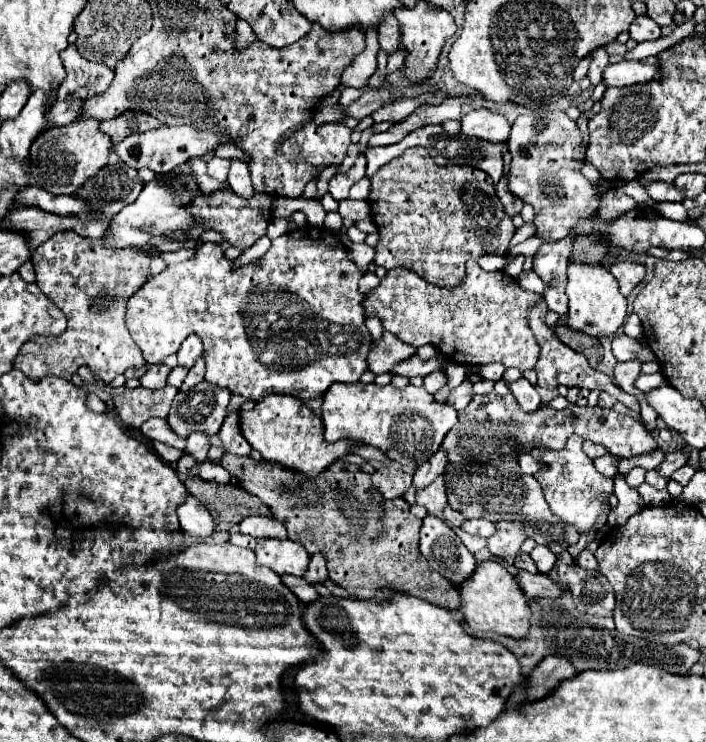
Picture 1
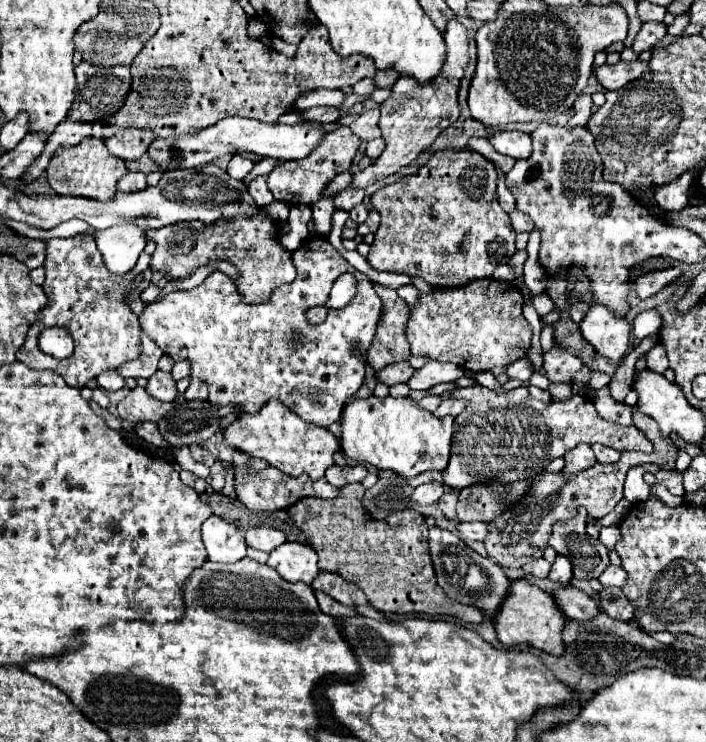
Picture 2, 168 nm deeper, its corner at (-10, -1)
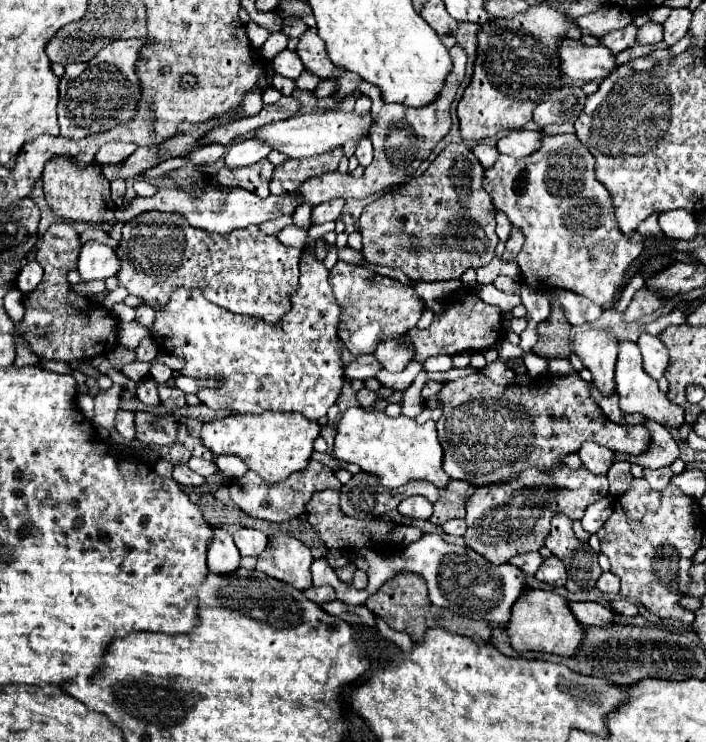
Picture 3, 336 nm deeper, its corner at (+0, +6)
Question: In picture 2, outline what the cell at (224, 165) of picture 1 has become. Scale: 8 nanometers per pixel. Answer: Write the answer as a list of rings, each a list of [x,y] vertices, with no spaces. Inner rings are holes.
[[[235,154],[235,156],[231,158],[229,166],[227,166],[227,174],[229,174],[231,178],[235,178],[235,180],[243,180],[243,178],[247,176],[247,172],[251,172],[253,164],[255,164],[255,162],[253,162],[251,158],[245,158],[245,156]]]

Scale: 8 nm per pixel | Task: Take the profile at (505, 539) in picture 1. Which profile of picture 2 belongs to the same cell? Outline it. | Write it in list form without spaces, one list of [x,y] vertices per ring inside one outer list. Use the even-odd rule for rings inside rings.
[[[661,432],[653,434],[653,446],[655,446],[655,452],[651,452],[651,454],[623,452],[621,458],[613,464],[595,464],[591,470],[577,474],[575,482],[563,482],[563,474],[559,474],[559,472],[535,476],[535,482],[531,484],[533,492],[527,494],[529,498],[521,500],[513,510],[505,512],[501,518],[489,522],[489,536],[485,538],[487,554],[503,568],[521,568],[523,564],[527,564],[535,558],[541,558],[543,548],[547,546],[547,538],[551,534],[551,526],[557,520],[563,520],[563,518],[569,518],[571,514],[575,514],[575,510],[579,506],[587,508],[589,516],[603,518],[623,498],[623,482],[625,482],[625,474],[631,466],[655,462],[665,470],[675,468],[677,446],[669,444]]]

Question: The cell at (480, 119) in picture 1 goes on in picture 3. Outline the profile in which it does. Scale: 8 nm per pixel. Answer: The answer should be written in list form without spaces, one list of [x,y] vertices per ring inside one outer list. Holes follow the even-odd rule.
[[[521,129],[521,131],[513,131],[511,135],[501,137],[497,141],[499,153],[505,153],[505,155],[511,155],[517,159],[533,155],[539,147],[541,147],[541,131]]]

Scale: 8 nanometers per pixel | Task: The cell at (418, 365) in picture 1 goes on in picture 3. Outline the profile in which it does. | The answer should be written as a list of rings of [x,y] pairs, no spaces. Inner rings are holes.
[[[371,355],[355,357],[351,363],[345,365],[345,377],[349,379],[369,379],[377,375],[377,361],[373,361]]]

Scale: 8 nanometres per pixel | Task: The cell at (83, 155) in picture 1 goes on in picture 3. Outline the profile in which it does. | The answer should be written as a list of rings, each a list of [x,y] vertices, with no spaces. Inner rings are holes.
[[[51,159],[43,171],[43,191],[53,215],[63,221],[113,223],[115,219],[115,205],[109,197],[109,181],[101,175],[101,167],[89,165],[81,171],[77,169],[77,163],[71,163],[71,159]]]

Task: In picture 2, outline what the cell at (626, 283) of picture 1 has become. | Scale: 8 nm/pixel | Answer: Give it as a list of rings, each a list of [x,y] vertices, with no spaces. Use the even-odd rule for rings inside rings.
[[[667,268],[667,270],[655,270],[639,276],[635,280],[635,290],[639,298],[649,298],[655,292],[659,292],[665,284],[675,282],[681,276],[681,268]]]

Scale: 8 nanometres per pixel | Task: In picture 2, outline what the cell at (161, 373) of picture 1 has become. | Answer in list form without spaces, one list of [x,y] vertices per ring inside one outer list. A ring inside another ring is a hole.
[[[157,370],[151,378],[149,378],[149,384],[147,384],[147,390],[151,392],[151,396],[159,398],[159,400],[175,400],[177,398],[177,386],[171,378],[169,372],[163,372],[163,370]]]

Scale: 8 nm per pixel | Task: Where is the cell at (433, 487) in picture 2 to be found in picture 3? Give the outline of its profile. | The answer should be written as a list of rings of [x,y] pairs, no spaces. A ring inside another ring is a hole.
[[[409,497],[405,499],[399,507],[399,513],[403,517],[411,517],[411,519],[429,519],[433,513],[433,503],[425,497]]]

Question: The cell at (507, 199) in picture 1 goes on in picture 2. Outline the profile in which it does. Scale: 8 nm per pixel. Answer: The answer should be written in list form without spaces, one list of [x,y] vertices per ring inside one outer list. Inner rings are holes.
[[[511,210],[511,222],[515,232],[531,232],[533,230],[533,222],[531,218],[527,218],[527,214],[521,214],[519,210]]]

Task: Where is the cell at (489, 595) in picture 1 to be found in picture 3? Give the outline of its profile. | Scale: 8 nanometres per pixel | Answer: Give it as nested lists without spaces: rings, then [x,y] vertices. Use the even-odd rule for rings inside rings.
[[[529,589],[511,611],[511,621],[507,625],[507,633],[511,639],[511,645],[515,651],[541,651],[541,653],[553,653],[563,657],[575,657],[581,651],[581,643],[585,639],[581,623],[573,617],[569,603],[553,593],[553,591],[541,591],[541,589]]]

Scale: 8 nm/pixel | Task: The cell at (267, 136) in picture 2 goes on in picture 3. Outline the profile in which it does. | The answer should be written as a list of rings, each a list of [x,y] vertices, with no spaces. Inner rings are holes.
[[[321,111],[321,113],[311,113],[311,115],[293,115],[285,121],[275,121],[269,125],[263,125],[261,129],[255,131],[257,137],[263,137],[265,141],[273,143],[273,149],[293,157],[293,159],[303,159],[311,155],[321,155],[327,151],[333,151],[337,147],[343,147],[347,141],[353,141],[355,145],[369,137],[373,125],[371,113],[367,115],[357,115],[355,111]]]

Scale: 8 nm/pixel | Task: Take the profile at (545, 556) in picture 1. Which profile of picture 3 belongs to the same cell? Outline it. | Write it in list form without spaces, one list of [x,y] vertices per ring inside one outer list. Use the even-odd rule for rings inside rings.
[[[549,557],[543,561],[543,565],[539,567],[535,577],[543,583],[553,585],[553,587],[563,587],[567,581],[567,569],[557,557]]]

